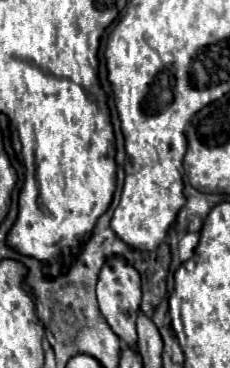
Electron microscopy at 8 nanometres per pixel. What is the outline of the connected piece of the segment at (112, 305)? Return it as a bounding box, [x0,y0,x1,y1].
[96,256,142,348]

